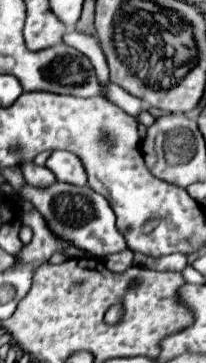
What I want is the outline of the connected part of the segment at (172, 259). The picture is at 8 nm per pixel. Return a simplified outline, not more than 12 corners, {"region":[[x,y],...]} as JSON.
{"region":[[180,253],[152,259],[138,255],[136,263],[154,271],[182,271],[188,257]]}

